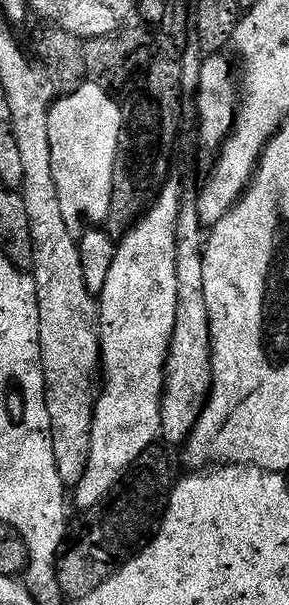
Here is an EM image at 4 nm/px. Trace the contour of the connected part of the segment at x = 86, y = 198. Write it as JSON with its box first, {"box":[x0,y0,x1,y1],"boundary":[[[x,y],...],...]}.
{"box":[49,81,125,229],"boundary":[[[87,81],[71,94],[56,98],[49,113],[49,149],[53,165],[53,181],[57,185],[57,197],[61,205],[61,217],[76,228],[83,229],[88,225],[103,225],[106,219],[112,218],[111,202],[117,164],[121,159],[121,144],[125,138],[125,115],[114,103],[112,96],[103,87],[93,81]]]}

